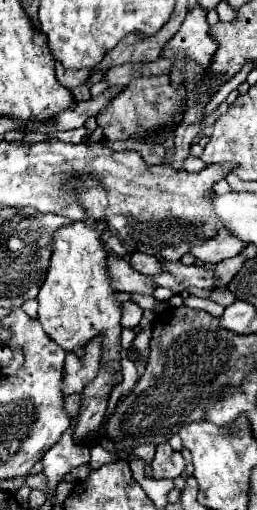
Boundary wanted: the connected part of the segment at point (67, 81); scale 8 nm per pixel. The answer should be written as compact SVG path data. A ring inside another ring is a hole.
M56 63L56 77L58 77L60 85L64 85L66 89L72 89L72 87L84 83L90 77L90 73L92 73L90 69L86 69L86 71L70 71L62 63Z

